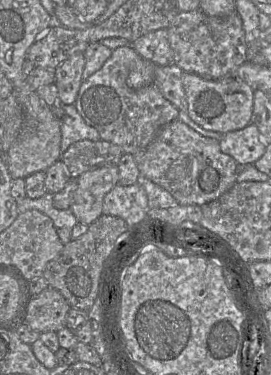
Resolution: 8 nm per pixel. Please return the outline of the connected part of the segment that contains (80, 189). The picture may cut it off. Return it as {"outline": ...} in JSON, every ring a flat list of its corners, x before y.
{"outline":[[104,166,87,171,76,181,77,189,69,209,77,222,89,226,103,215,104,197,119,183,118,166]]}

